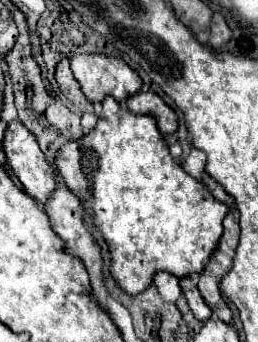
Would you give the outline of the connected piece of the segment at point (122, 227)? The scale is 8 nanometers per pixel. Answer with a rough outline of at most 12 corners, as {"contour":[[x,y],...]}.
{"contour":[[104,97],[56,167],[128,295],[200,273],[228,207]]}

